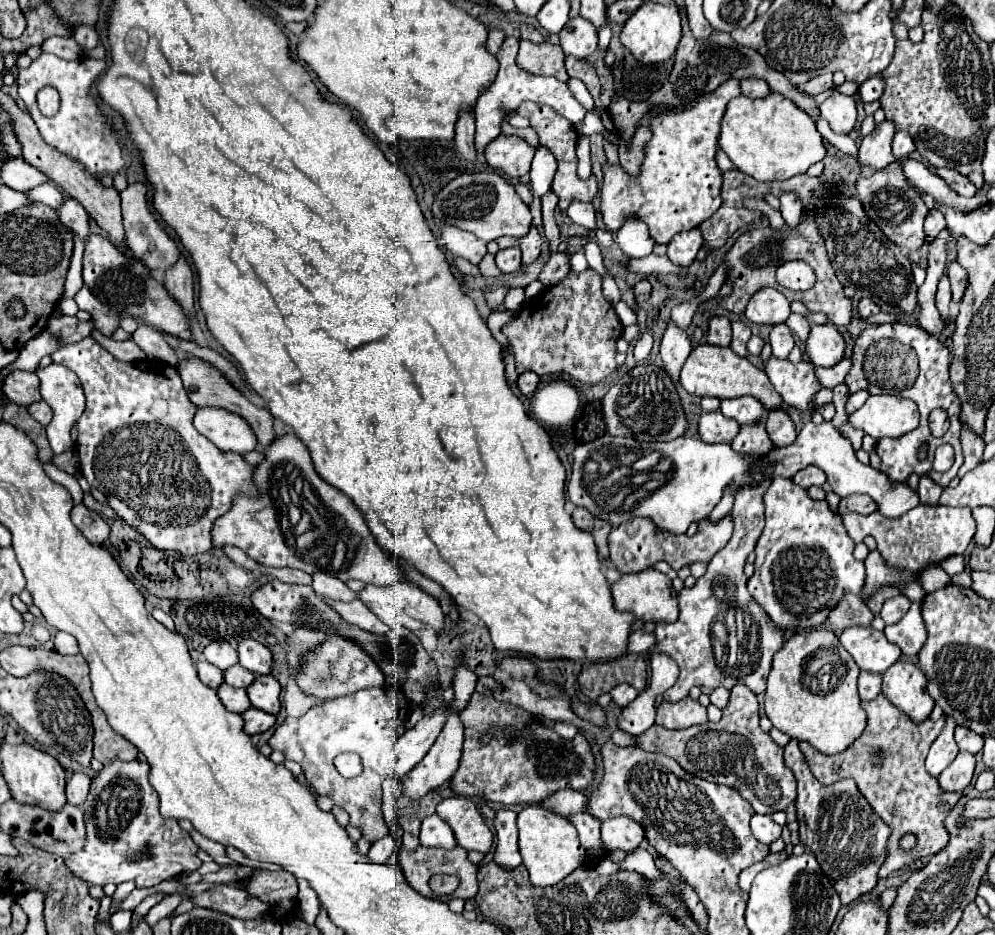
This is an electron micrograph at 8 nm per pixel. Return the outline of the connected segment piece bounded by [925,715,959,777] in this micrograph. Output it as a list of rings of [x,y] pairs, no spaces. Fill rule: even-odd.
[[[945,715],[945,727],[943,727],[941,735],[935,739],[935,743],[931,745],[931,751],[929,751],[927,761],[925,761],[927,771],[933,777],[937,777],[949,765],[949,761],[953,761],[953,757],[957,757],[957,753],[959,753],[957,743],[953,739],[955,727],[957,727],[955,719],[949,717],[949,715]]]

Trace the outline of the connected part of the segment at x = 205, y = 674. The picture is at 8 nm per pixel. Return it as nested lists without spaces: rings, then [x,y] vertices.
[[[205,659],[197,661],[197,673],[199,673],[199,679],[211,689],[217,689],[223,683],[223,671]]]

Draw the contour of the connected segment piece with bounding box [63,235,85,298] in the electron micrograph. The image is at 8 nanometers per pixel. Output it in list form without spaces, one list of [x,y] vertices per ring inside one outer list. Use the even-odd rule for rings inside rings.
[[[74,235],[73,240],[74,240],[74,250],[64,285],[65,293],[63,294],[63,298],[65,297],[74,298],[76,293],[84,285],[82,278],[82,259],[85,244],[81,241],[81,239],[77,235]]]

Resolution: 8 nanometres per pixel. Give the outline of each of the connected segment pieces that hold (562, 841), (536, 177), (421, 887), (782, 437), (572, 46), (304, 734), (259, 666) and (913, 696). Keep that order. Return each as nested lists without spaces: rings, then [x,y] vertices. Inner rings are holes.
[[[529,805],[519,811],[517,829],[523,865],[527,867],[533,885],[539,887],[553,885],[555,881],[561,881],[563,877],[567,877],[569,873],[573,873],[577,867],[583,865],[585,849],[579,843],[577,829],[573,829],[573,825],[565,817],[549,809],[543,809],[541,805]]]
[[[541,145],[535,153],[533,165],[531,165],[531,189],[537,195],[545,195],[551,189],[553,173],[557,171],[555,157]]]
[[[419,845],[415,851],[407,851],[405,847],[399,849],[397,853],[397,859],[399,859],[399,865],[407,877],[407,881],[413,885],[413,889],[417,889],[421,895],[425,897],[439,897],[439,901],[451,901],[451,899],[471,899],[475,897],[477,893],[477,865],[473,865],[469,859],[467,859],[467,851],[461,849],[461,847],[453,847],[453,849],[435,849],[435,847],[423,847]],[[435,873],[445,873],[445,875],[455,875],[459,877],[459,887],[455,889],[455,893],[451,895],[435,895],[431,889],[429,889],[429,879],[431,875]]]
[[[781,409],[769,411],[765,425],[767,425],[767,433],[769,433],[769,439],[773,441],[773,445],[785,447],[785,445],[789,445],[789,443],[793,441],[793,437],[797,435],[791,417],[789,417],[785,411],[781,411]]]
[[[575,17],[567,21],[559,37],[561,37],[561,49],[565,55],[585,59],[597,49],[597,29],[583,17]]]
[[[397,687],[361,689],[347,697],[323,701],[311,707],[299,719],[287,717],[285,723],[275,729],[269,745],[275,751],[281,751],[287,759],[297,761],[305,773],[307,785],[317,795],[331,797],[335,805],[343,807],[349,813],[351,825],[357,825],[357,829],[363,831],[363,837],[369,837],[369,841],[377,841],[385,837],[385,821],[381,815],[383,775],[379,771],[379,761],[403,733],[403,709],[407,709],[407,699]],[[345,751],[359,753],[363,761],[363,773],[355,779],[341,777],[333,765],[337,753]]]
[[[245,639],[245,641],[239,643],[237,653],[239,653],[239,665],[249,669],[251,673],[267,675],[271,671],[273,657],[271,657],[271,651],[265,645],[261,645],[253,639]]]
[[[897,661],[883,673],[883,695],[901,707],[915,723],[927,719],[935,701],[929,697],[923,671],[911,661]]]

